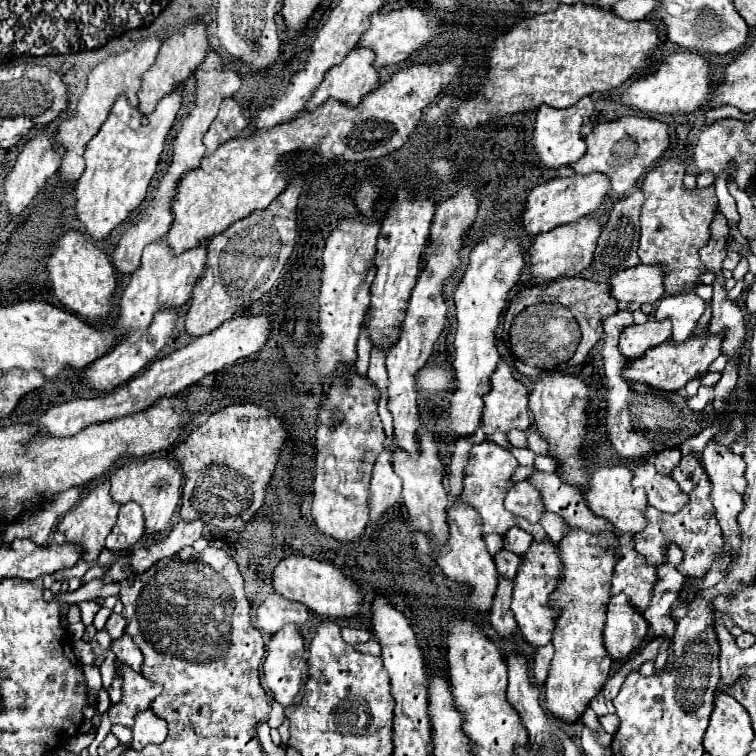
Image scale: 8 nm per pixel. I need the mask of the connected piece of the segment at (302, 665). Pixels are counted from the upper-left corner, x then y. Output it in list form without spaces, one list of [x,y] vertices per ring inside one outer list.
[[[288,624],[286,628],[278,630],[268,644],[268,656],[264,660],[264,678],[268,688],[272,690],[274,700],[282,706],[290,706],[302,698],[302,684],[306,680],[306,658],[304,658],[304,640],[298,626]]]

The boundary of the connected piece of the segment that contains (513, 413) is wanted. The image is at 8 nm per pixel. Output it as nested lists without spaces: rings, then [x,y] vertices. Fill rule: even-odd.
[[[506,360],[498,362],[490,384],[492,390],[488,392],[488,396],[484,396],[486,406],[482,414],[482,428],[486,436],[494,430],[526,430],[530,426],[528,388],[514,378],[514,370]]]

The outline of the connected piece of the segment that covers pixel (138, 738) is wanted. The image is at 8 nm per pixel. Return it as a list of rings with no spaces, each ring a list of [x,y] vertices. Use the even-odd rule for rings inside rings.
[[[144,710],[136,714],[136,724],[132,728],[132,748],[142,750],[148,744],[160,744],[168,736],[168,724],[166,720],[158,718],[152,710]]]

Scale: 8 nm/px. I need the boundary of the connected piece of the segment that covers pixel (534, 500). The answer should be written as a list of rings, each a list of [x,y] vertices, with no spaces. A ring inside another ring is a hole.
[[[516,482],[508,490],[504,506],[512,514],[520,514],[532,524],[536,524],[544,512],[544,504],[538,496],[538,490],[530,482]]]

